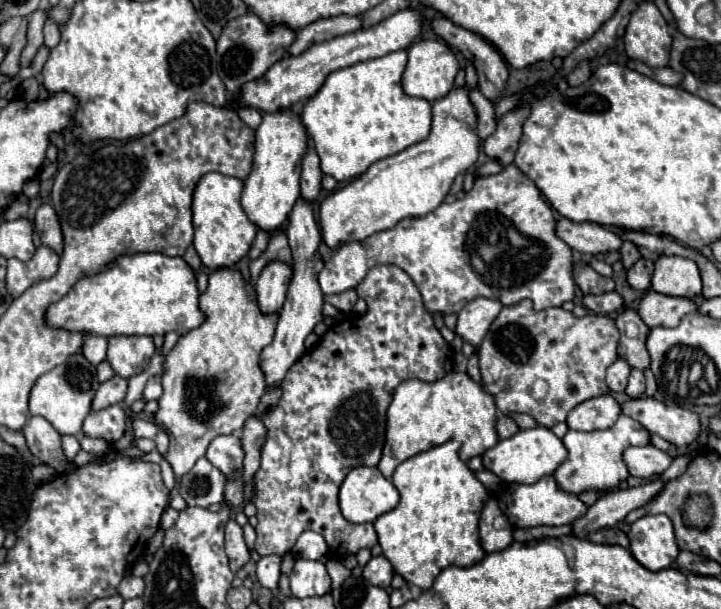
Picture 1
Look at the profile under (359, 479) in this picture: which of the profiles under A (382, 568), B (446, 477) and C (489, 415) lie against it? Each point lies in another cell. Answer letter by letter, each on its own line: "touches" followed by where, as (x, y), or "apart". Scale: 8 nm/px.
A: apart
B: touches (392, 507)
C: touches (381, 474)

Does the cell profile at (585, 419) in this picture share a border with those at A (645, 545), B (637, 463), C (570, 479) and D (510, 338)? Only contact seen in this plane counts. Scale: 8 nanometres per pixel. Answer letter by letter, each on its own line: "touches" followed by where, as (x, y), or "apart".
A: apart
B: apart
C: touches (596, 429)
D: touches (584, 401)

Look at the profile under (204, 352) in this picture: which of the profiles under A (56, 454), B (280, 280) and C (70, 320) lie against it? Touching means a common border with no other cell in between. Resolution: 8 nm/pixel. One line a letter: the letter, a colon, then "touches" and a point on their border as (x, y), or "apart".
A: apart
B: touches (258, 305)
C: touches (201, 313)

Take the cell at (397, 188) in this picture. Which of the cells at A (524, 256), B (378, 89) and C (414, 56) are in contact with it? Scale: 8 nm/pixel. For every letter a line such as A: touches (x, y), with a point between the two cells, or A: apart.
A: touches (394, 225)
B: touches (394, 153)
C: touches (444, 95)

